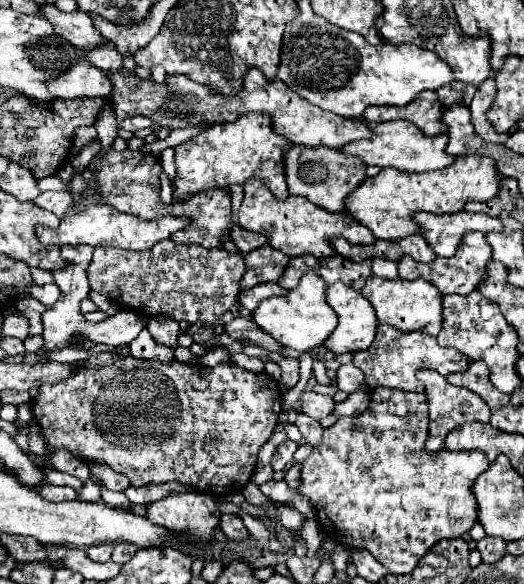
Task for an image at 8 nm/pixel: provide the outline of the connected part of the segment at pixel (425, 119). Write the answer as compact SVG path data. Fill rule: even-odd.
M421 92L411 104L403 108L367 108L363 112L363 120L369 122L389 122L389 120L407 120L421 128L425 134L433 136L439 132L445 132L447 126L443 126L443 104L439 102L435 92Z

